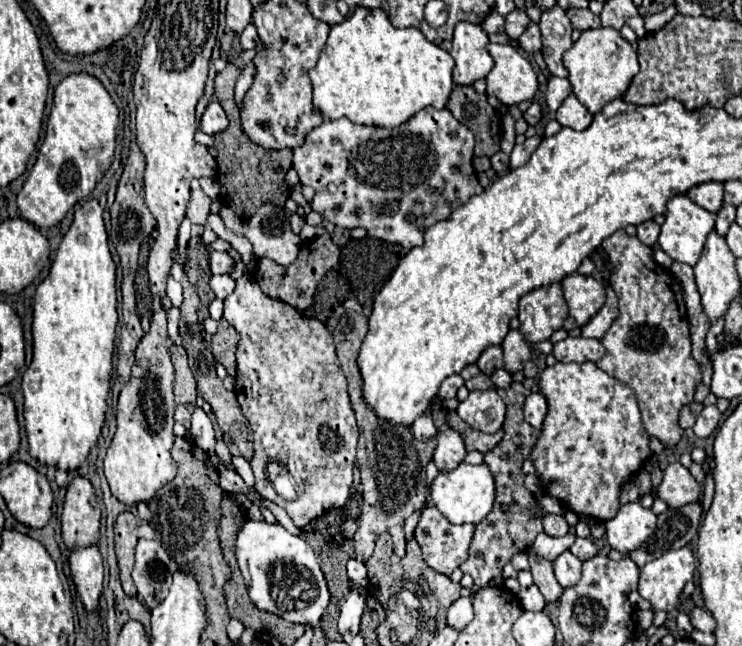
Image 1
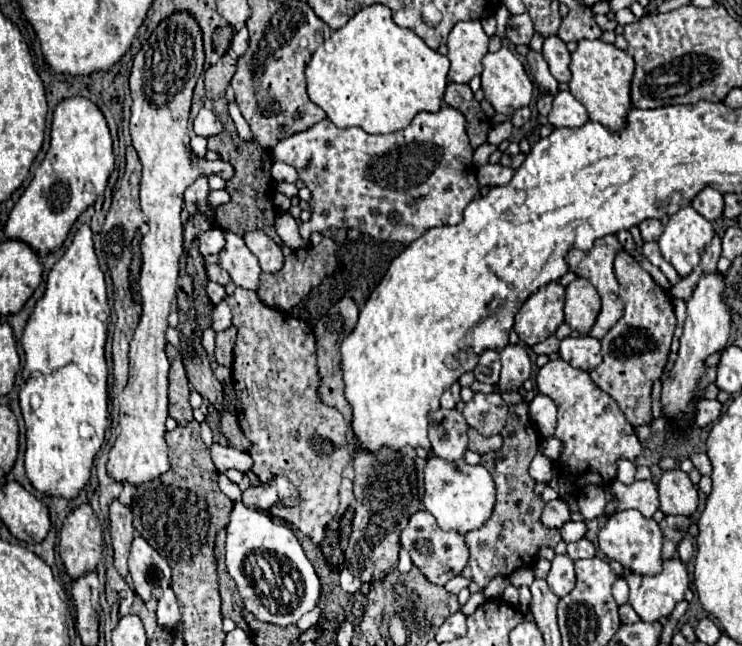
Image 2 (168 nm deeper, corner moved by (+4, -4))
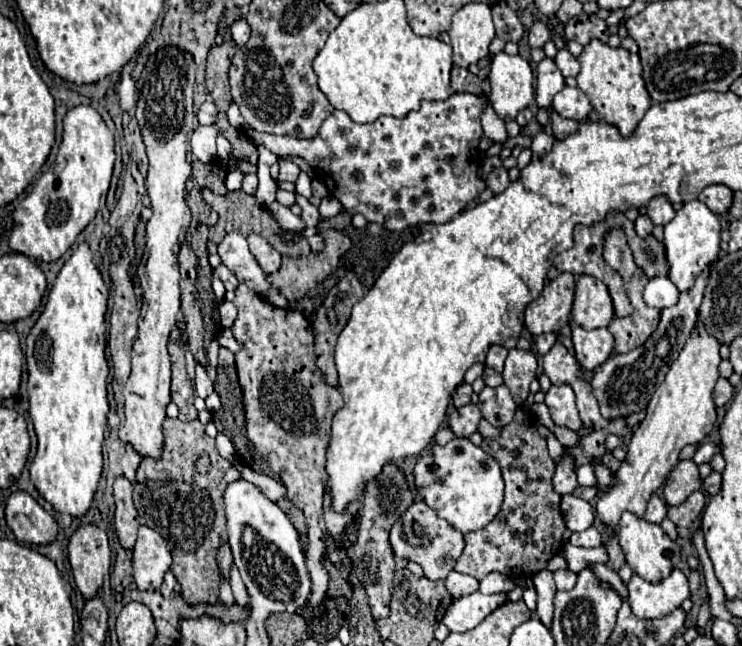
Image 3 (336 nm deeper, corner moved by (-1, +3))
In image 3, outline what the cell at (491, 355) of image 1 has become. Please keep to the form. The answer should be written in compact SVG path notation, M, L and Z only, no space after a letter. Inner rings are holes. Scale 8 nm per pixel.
M493 345L493 347L487 351L485 365L491 367L491 369L495 369L497 373L501 373L501 371L503 371L503 363L505 363L505 359L507 359L507 353L509 353L509 351L507 351L505 347Z

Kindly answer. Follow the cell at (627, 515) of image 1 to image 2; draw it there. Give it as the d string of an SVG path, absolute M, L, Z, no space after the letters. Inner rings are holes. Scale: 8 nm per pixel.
M620 510L614 516L610 516L606 526L598 534L598 546L610 560L620 562L630 572L640 572L640 574L660 572L662 564L660 528L654 518L644 518L636 510Z

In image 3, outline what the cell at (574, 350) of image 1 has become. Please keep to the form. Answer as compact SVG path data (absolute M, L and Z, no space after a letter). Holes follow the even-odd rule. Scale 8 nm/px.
M575 327L573 329L573 345L575 345L577 361L583 367L593 371L601 363L605 363L605 359L611 357L615 339L613 339L611 331L605 327L591 329L591 331L587 331L583 327Z

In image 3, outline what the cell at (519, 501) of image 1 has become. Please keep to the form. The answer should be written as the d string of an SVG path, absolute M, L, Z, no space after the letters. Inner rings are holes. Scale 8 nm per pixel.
M517 409L515 419L499 431L497 439L483 439L481 449L501 467L505 479L505 501L499 515L477 533L465 535L465 549L457 559L455 571L483 579L499 571L513 579L535 575L547 567L547 561L561 551L565 521L559 509L561 495L553 489L555 461L547 453L547 443L537 431L535 419Z

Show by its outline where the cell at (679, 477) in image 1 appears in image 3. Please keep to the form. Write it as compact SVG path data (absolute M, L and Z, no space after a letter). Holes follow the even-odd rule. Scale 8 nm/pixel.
M679 461L671 471L663 497L667 505L681 505L693 491L701 489L701 477L695 461Z

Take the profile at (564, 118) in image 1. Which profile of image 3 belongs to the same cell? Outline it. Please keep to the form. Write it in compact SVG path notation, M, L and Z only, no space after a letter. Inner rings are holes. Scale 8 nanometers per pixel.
M563 87L555 97L553 97L553 109L565 117L565 119L575 119L583 121L591 113L591 103L585 93L581 93L579 87Z

